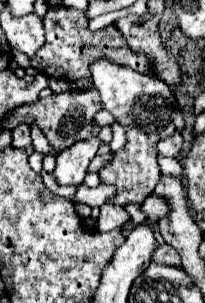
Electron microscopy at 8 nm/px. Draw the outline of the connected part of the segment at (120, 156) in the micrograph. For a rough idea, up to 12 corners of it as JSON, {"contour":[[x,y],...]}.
{"contour":[[101,57],[91,77],[127,145],[99,171],[115,205],[161,177],[155,143],[185,129],[171,87]]}

